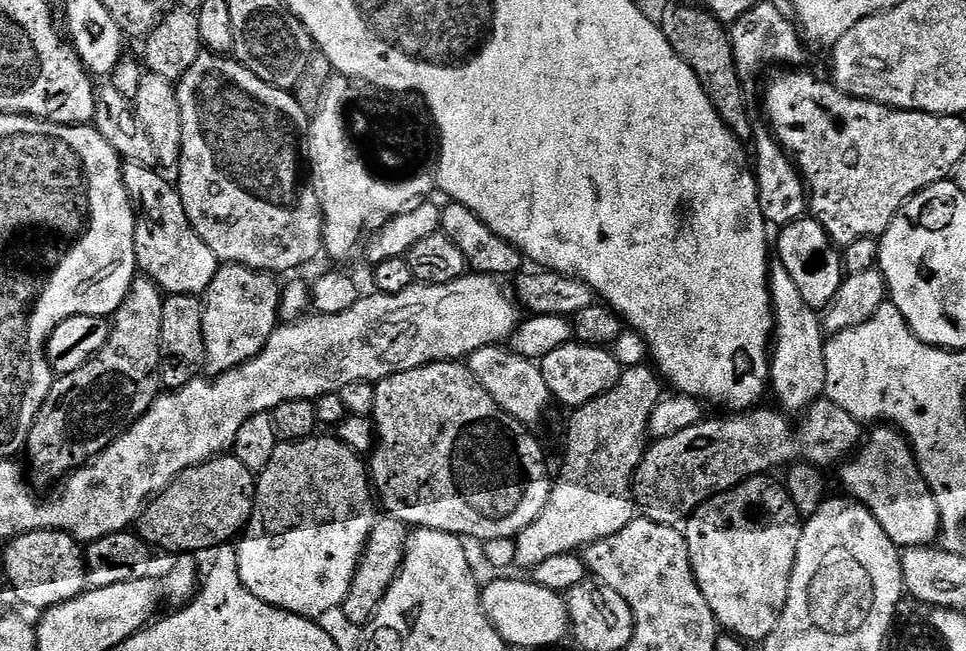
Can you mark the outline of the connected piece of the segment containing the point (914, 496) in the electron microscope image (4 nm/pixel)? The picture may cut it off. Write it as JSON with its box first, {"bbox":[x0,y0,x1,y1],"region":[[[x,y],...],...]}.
{"bbox":[840,426,942,549],"region":[[[884,426],[877,427],[873,432],[876,433],[869,440],[867,437],[866,443],[859,449],[858,455],[844,466],[846,468],[840,476],[840,480],[844,483],[845,490],[852,495],[849,497],[855,503],[863,505],[872,512],[886,534],[892,532],[892,536],[896,536],[898,549],[926,548],[935,545],[939,541],[936,539],[939,538],[940,526],[942,527],[938,502],[934,502],[934,494],[928,489],[920,467],[916,465],[916,456],[912,453],[911,444],[900,435],[899,431],[889,430]]]}

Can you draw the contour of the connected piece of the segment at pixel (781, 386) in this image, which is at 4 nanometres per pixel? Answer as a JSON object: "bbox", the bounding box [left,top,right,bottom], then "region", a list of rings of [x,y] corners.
{"bbox":[768,262,828,414],"region":[[[779,262],[771,265],[768,291],[772,293],[771,306],[774,317],[774,347],[770,352],[772,366],[770,388],[774,396],[776,392],[777,398],[780,399],[779,407],[785,413],[804,414],[825,395],[827,389],[828,377],[824,357],[826,333],[817,309],[806,306],[798,286],[794,283],[794,278],[786,274],[786,266],[782,266]]]}

